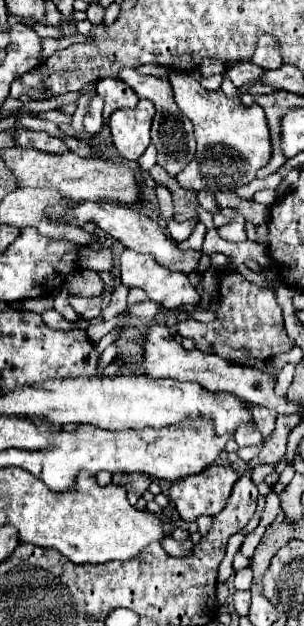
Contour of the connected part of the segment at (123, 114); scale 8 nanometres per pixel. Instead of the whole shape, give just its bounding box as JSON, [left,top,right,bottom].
[110,99,154,161]

